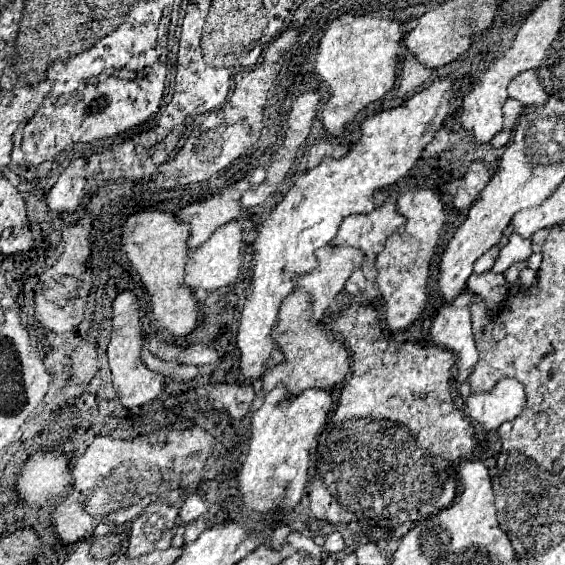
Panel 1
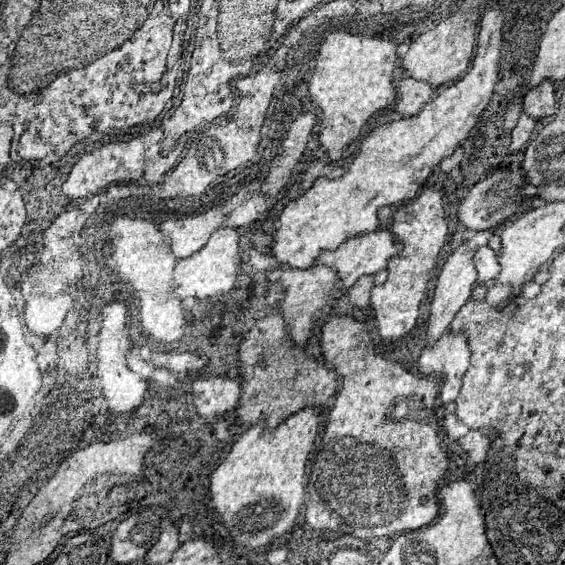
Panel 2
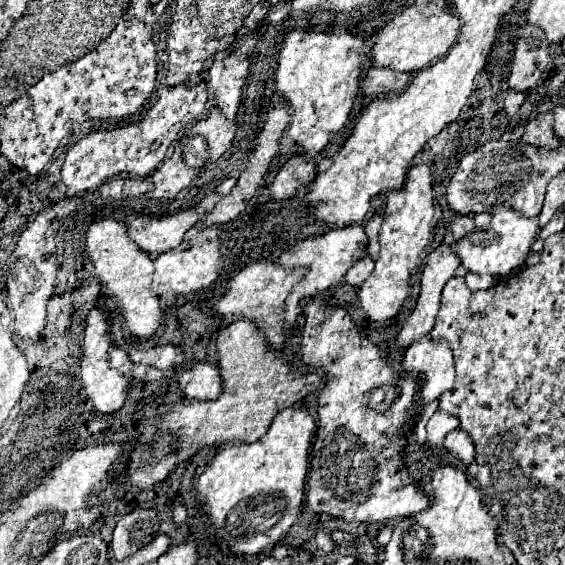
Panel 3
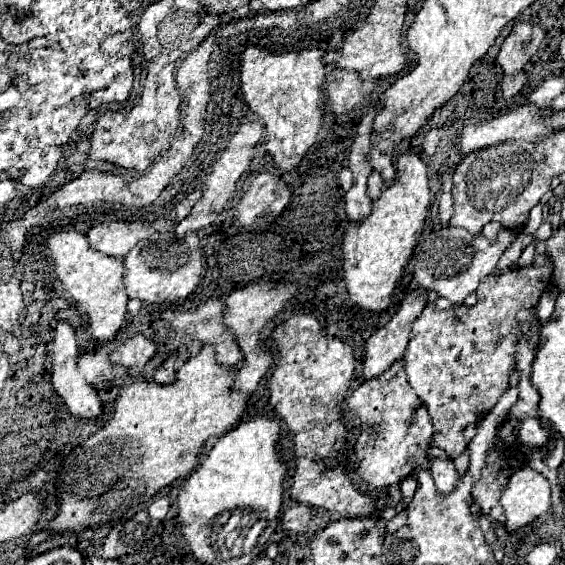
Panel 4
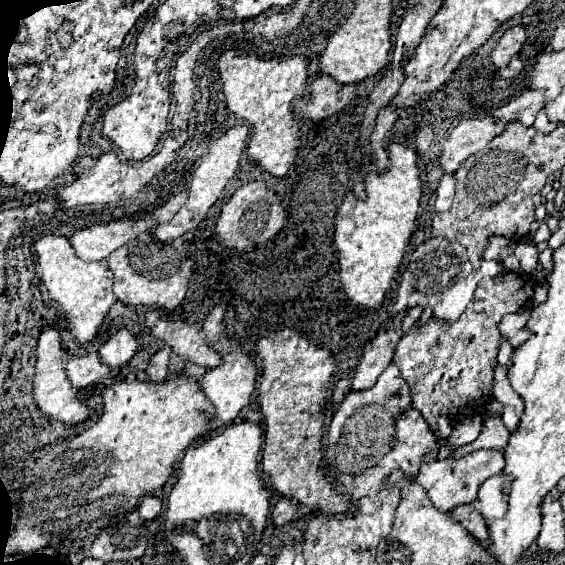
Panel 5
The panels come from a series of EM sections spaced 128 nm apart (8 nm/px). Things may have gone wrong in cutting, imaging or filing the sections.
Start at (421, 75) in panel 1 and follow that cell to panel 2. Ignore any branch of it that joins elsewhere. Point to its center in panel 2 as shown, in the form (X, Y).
(412, 96)

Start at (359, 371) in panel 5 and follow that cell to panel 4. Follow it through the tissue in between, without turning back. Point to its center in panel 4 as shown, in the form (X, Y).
(385, 347)

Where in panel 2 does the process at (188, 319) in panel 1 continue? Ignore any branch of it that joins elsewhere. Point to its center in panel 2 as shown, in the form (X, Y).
(139, 251)

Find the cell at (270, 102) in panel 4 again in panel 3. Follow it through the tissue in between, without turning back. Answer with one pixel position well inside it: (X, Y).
(317, 74)

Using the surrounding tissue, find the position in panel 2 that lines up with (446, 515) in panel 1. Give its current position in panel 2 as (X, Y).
(441, 532)

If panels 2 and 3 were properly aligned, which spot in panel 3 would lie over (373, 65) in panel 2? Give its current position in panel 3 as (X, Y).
(358, 52)

